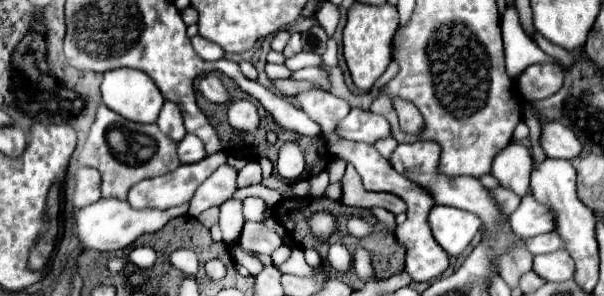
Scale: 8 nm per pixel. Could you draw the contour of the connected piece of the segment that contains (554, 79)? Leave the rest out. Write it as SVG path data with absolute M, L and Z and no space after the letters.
M533 64L517 78L517 92L525 102L553 96L563 86L565 70L555 64Z

